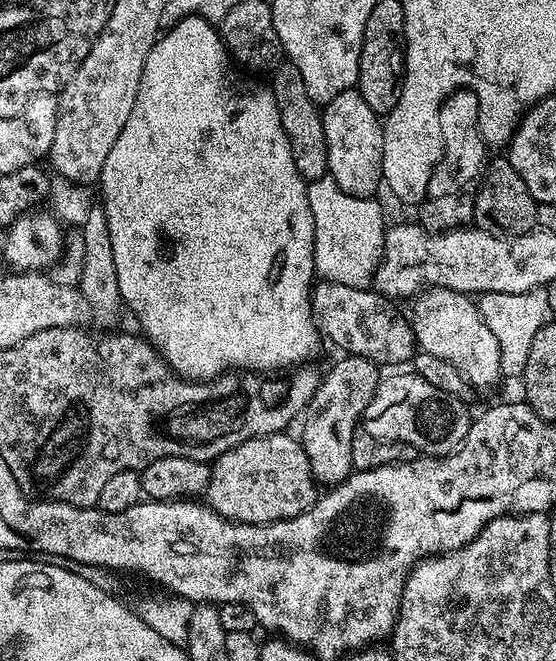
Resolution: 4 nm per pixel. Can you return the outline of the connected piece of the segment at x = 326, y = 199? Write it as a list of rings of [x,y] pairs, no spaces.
[[[330,175],[323,176],[308,184],[310,214],[314,214],[314,262],[316,276],[320,280],[338,282],[342,286],[355,288],[369,287],[376,279],[380,259],[384,256],[384,212],[380,209],[379,199],[346,194]]]

